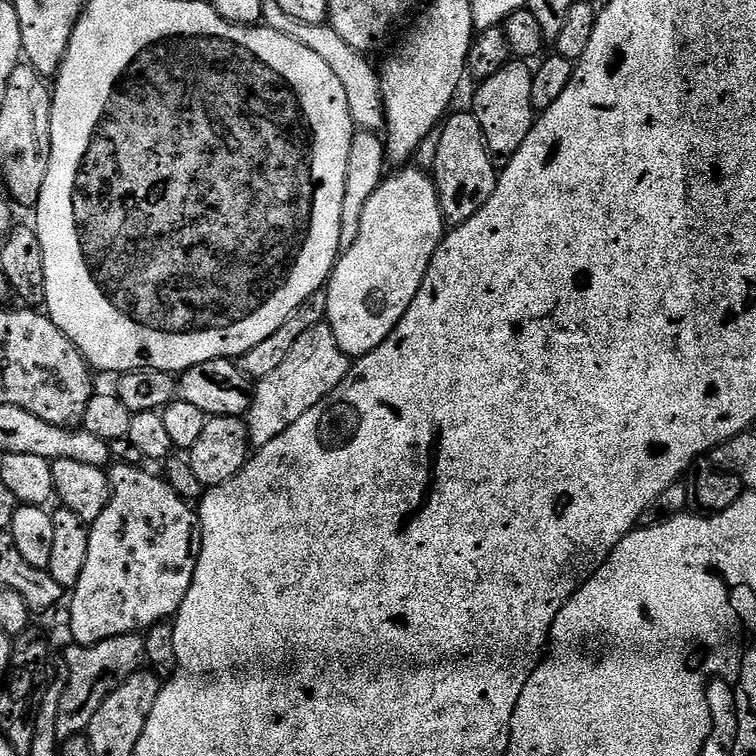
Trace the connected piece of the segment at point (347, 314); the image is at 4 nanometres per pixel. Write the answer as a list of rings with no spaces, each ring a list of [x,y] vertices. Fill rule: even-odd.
[[[404,166],[396,173],[385,175],[370,200],[362,208],[361,225],[354,246],[342,253],[326,285],[328,293],[328,314],[326,322],[338,338],[349,358],[370,354],[402,322],[402,314],[410,310],[410,302],[418,294],[426,278],[426,270],[436,253],[436,247],[446,235],[446,221],[440,209],[435,179],[427,171],[415,166]]]

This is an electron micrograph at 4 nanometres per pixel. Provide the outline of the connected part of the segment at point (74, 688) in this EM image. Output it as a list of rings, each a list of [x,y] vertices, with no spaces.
[[[140,634],[110,638],[97,644],[72,642],[69,645],[64,652],[64,664],[68,667],[65,694],[58,709],[56,736],[61,742],[69,740],[71,736],[87,733],[94,714],[98,714],[98,706],[102,706],[108,695],[137,671],[144,660],[144,636]]]

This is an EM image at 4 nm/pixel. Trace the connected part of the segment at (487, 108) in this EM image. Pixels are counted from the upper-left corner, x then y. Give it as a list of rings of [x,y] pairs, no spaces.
[[[510,62],[490,78],[479,81],[476,97],[470,105],[471,111],[478,118],[488,142],[488,151],[496,158],[513,156],[526,142],[534,123],[532,107],[533,69],[524,62]]]

